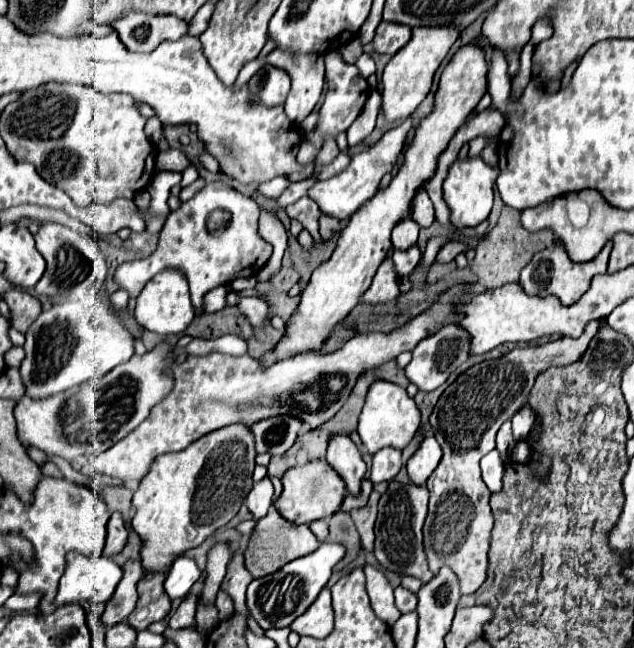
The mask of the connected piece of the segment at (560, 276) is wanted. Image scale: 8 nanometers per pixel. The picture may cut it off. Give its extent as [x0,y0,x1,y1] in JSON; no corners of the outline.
[520,241,612,305]

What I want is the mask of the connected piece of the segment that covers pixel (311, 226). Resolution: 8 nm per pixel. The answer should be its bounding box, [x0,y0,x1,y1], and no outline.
[286,197,322,243]

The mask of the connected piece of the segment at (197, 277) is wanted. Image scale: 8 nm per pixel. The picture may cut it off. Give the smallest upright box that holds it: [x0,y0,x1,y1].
[114,181,272,315]

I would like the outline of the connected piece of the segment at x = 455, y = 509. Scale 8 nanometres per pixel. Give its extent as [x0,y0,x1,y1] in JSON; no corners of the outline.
[424,321,600,595]

